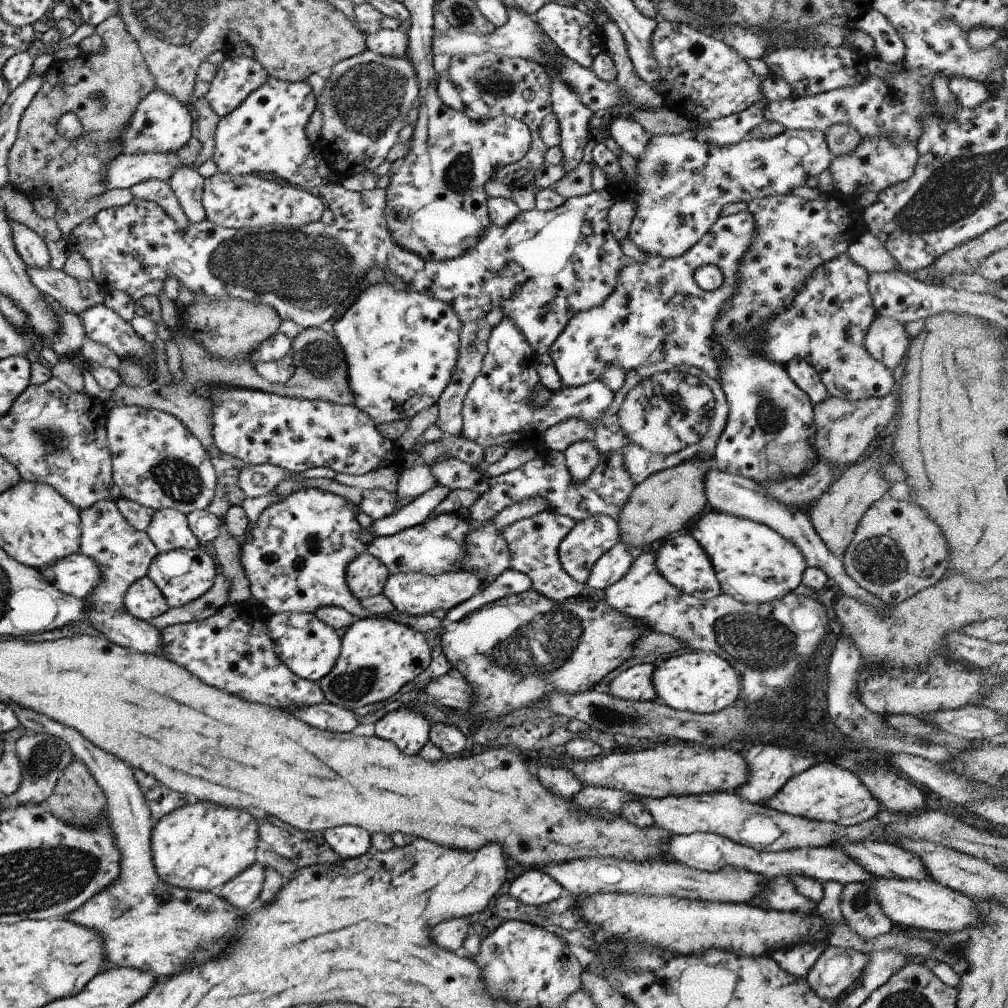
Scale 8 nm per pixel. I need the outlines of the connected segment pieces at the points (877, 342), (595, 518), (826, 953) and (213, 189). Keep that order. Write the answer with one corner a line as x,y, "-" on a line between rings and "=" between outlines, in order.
877,316
865,336
865,350
891,371
906,360
911,338
904,327
890,317
=
595,514
579,520
572,530
562,539
559,544
558,554
562,568
576,582
585,584
591,573
594,563
614,545
621,540
621,534
617,525
617,520
605,514
=
828,944
806,979
821,999
836,1001
861,976
868,959
868,953
=
214,173
204,181
202,204
205,218
214,224
229,229
265,230
271,227
282,229
301,227
320,221
324,212
324,200
317,193
300,187
266,180
256,174
229,175

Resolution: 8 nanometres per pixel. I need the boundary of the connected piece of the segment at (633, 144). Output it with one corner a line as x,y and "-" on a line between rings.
614,115
608,126
608,132
618,146
636,160
643,155
651,137
637,120
626,115

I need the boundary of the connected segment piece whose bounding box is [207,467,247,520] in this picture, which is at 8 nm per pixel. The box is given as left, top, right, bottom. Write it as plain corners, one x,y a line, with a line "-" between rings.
228,468
217,476
216,494
208,510
222,520
230,507
241,506
247,496
239,485
239,470

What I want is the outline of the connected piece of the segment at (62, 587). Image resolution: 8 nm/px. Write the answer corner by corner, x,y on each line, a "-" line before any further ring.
80,553
71,554
52,565
42,567
40,572
60,592
85,601
101,579
95,560

